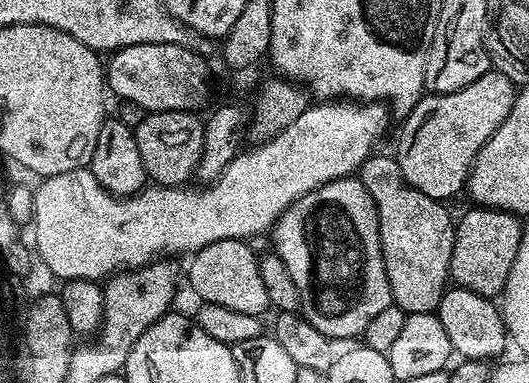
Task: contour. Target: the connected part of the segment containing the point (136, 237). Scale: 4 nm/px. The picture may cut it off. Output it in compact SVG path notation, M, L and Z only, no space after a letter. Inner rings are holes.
M320 101L315 105L317 107L308 105L305 111L301 113L301 116L298 117L292 125L286 129L282 129L281 132L277 133L277 135L272 138L263 140L259 145L256 145L253 151L247 151L247 149L241 150L236 158L230 161L230 165L217 177L217 179L199 188L201 191L195 191L192 185L185 185L182 187L148 185L145 186L144 190L138 195L121 197L110 194L110 192L92 176L91 170L88 169L67 171L66 173L47 176L47 178L35 188L33 217L30 224L31 230L36 230L36 245L34 243L34 247L38 252L38 259L50 267L57 280L94 279L97 281L104 281L119 272L138 267L146 267L149 263L159 260L164 256L176 257L172 255L180 255L183 251L195 253L201 251L208 243L222 241L223 239L242 239L248 241L251 240L251 235L260 235L267 227L268 230L275 228L276 220L279 219L282 212L294 201L298 201L298 197L302 197L306 193L310 193L314 189L318 189L330 181L334 181L335 179L347 179L353 173L359 172L360 167L366 162L368 156L373 154L375 147L372 146L379 141L380 134L388 127L388 115L390 116L390 111L389 108L380 101Z

